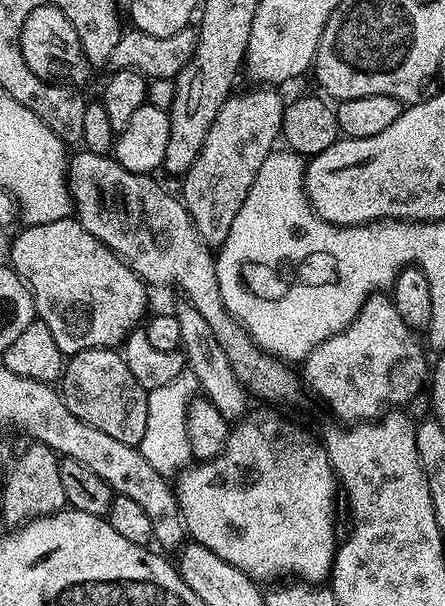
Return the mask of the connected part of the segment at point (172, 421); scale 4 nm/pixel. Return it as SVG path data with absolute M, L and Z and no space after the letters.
M187 369L179 377L175 377L175 381L170 381L168 385L162 385L160 389L149 392L147 430L143 432L140 451L148 464L166 477L176 477L190 466L191 445L187 441L185 414L190 401L195 398L198 391L198 381Z

